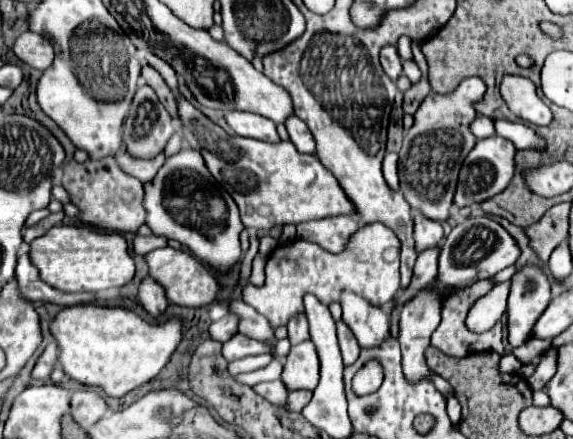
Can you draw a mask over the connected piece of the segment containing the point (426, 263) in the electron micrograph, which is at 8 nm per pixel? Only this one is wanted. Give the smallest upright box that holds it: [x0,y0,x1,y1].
[394,244,440,306]

